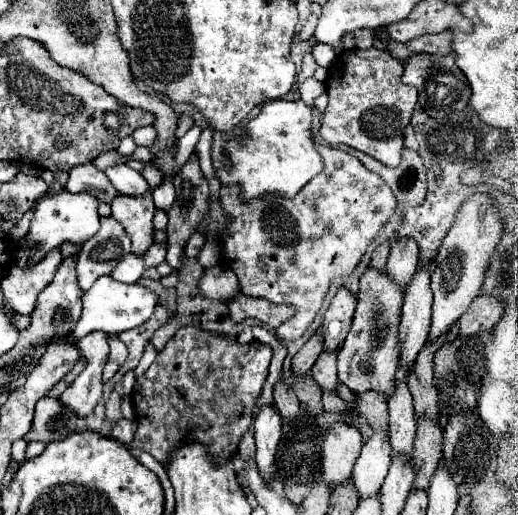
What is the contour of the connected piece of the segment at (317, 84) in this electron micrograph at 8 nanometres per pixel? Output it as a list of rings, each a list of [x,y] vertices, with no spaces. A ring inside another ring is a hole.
[[[312,76],[312,78],[304,80],[298,90],[300,90],[300,98],[302,98],[308,106],[312,106],[312,104],[314,104],[314,98],[324,92],[324,84]]]

